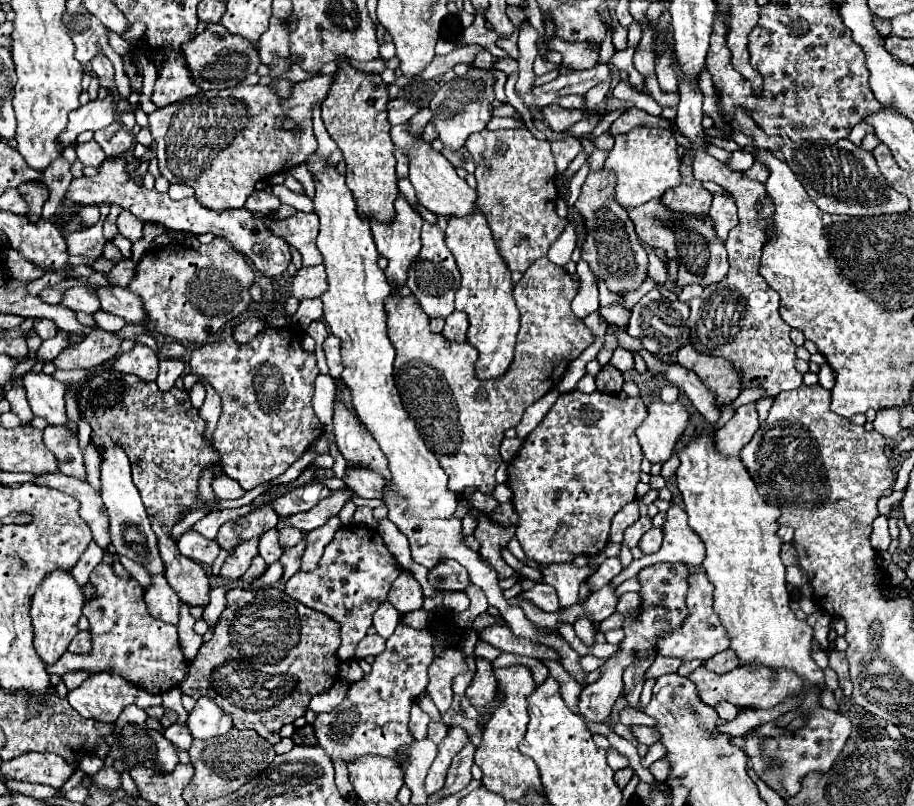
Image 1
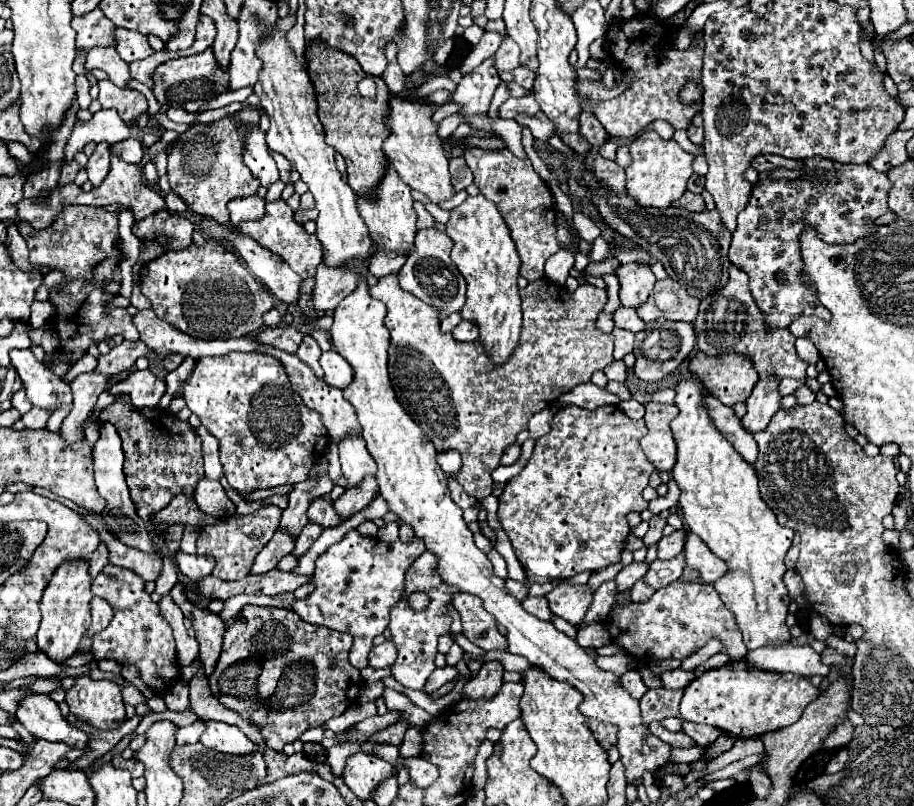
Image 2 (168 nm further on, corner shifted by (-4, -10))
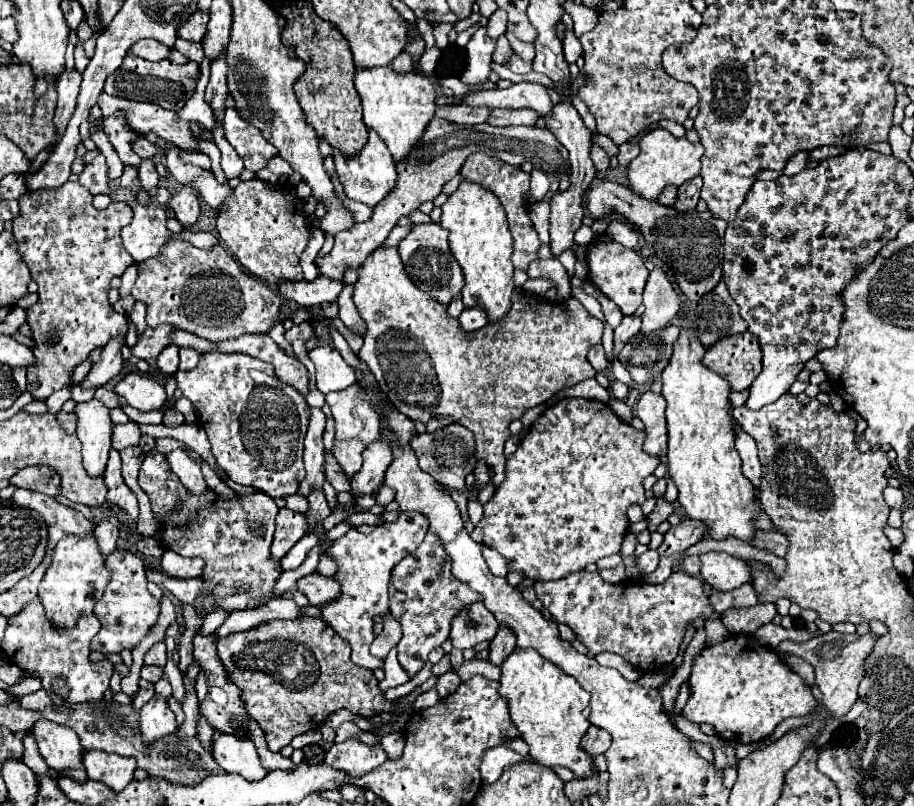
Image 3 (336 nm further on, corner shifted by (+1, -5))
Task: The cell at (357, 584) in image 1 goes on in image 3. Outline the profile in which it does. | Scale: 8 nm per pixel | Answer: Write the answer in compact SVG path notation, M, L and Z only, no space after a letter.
M416 511L400 513L400 519L394 523L384 523L376 527L370 535L360 533L358 529L350 529L344 537L336 539L324 553L330 555L338 563L338 583L342 585L342 595L334 599L334 603L326 603L326 607L318 607L322 621L328 623L342 639L346 639L352 647L350 659L358 667L376 669L382 667L382 659L376 659L370 655L368 647L374 641L372 625L376 615L388 613L388 583L390 573L396 563L400 563L406 555L418 549L418 545L424 541L424 535L428 531L428 519Z

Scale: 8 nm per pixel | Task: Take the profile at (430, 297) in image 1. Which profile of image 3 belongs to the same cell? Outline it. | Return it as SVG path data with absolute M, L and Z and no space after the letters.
M438 223L412 225L412 231L408 233L408 237L400 241L398 253L402 257L408 277L414 281L414 285L420 291L428 293L438 303L448 305L452 301L452 297L462 291L462 287L464 287L462 269L448 247L448 231L442 229Z

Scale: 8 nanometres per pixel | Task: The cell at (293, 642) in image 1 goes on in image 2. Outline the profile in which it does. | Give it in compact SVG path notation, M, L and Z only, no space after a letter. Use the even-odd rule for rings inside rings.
M245 606L235 622L225 630L223 652L215 672L209 678L211 692L215 692L215 698L223 706L251 718L253 724L261 728L269 748L283 752L285 744L295 742L309 728L323 726L329 718L341 716L347 706L359 698L363 680L359 670L349 664L351 644L353 640L349 634L309 624L301 620L293 610ZM301 660L309 660L309 666L303 666Z

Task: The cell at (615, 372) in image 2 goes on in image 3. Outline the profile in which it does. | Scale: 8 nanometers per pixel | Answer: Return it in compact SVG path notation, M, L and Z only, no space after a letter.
M594 347L594 349L588 353L588 361L592 363L592 367L594 367L598 373L606 373L606 369L608 369L608 365L610 365L608 357L600 351L600 347Z

